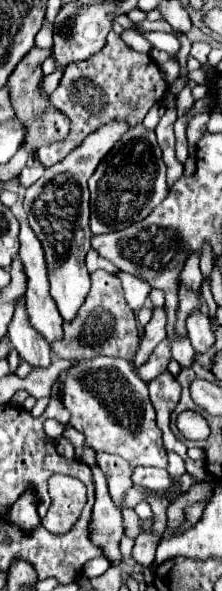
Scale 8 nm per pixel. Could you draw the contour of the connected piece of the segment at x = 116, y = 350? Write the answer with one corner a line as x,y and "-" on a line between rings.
96,270
90,274
92,286
86,302
80,306
76,318
72,322
64,322
64,338
56,340
52,346
54,354
64,360
82,360
94,358
100,354
112,357
126,358
132,361
138,351
140,339
136,316
124,300
124,290
120,288
120,278
108,274
106,270

